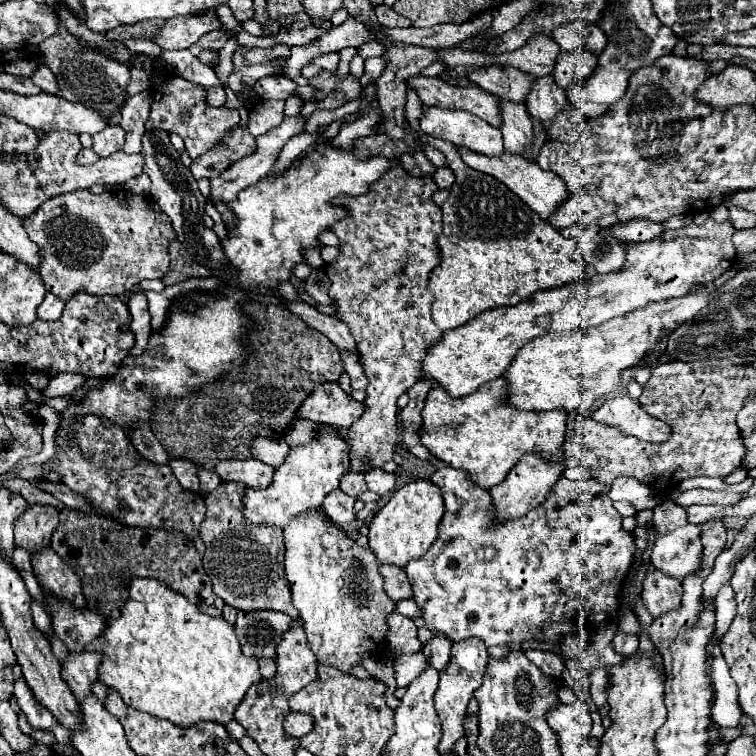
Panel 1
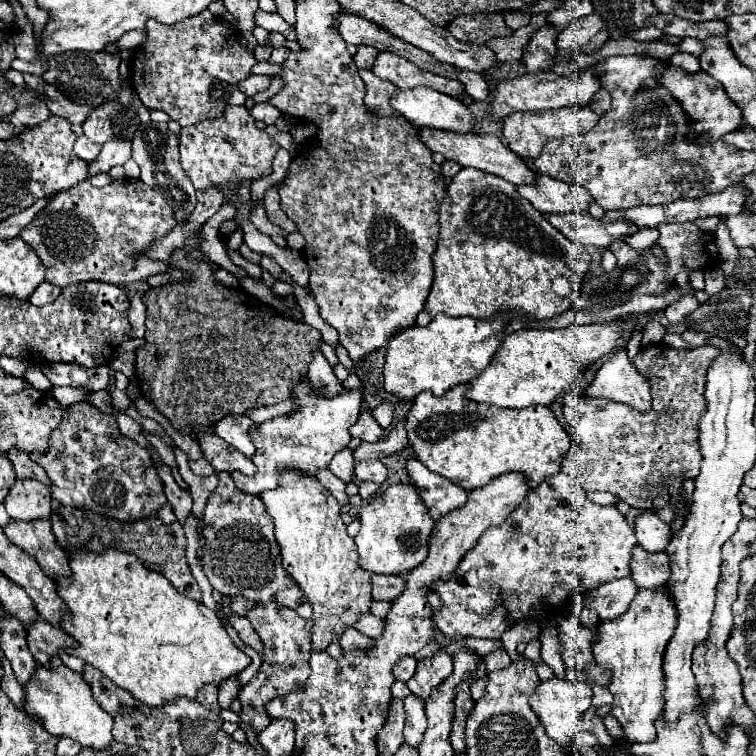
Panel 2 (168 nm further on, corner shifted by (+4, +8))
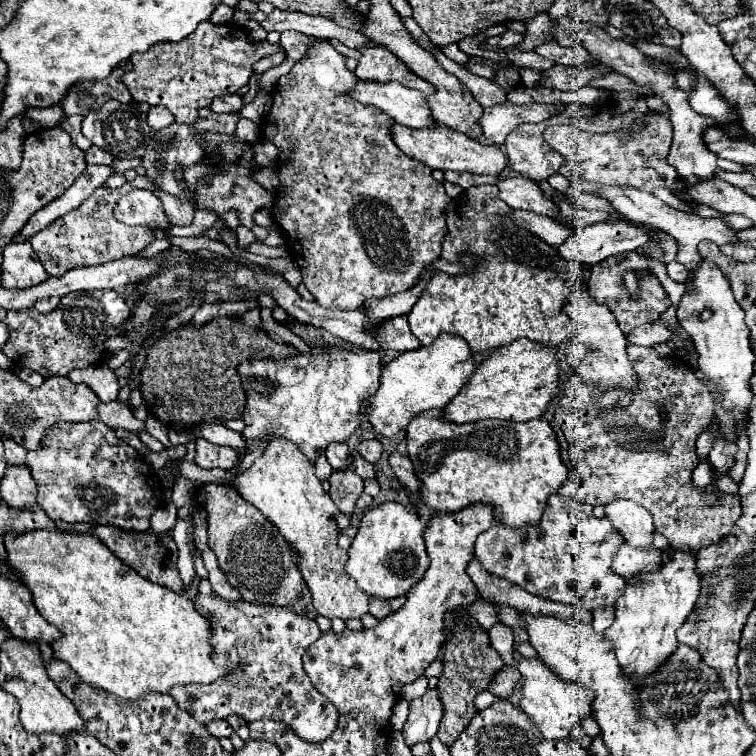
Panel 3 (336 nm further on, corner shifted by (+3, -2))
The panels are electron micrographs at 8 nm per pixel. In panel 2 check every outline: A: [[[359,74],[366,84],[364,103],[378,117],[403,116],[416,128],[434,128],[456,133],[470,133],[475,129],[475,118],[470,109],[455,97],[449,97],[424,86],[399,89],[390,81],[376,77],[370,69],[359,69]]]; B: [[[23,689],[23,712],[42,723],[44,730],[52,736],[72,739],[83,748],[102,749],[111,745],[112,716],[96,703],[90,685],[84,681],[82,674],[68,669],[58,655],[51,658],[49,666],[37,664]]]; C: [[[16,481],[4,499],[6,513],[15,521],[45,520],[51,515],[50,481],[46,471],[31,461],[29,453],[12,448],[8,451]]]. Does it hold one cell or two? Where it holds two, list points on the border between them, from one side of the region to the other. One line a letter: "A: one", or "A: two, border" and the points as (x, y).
A: two, border (397, 88), (389, 97), (389, 101), (390, 105), (399, 115)
B: one
C: two, border (17, 478), (31, 476), (48, 487)

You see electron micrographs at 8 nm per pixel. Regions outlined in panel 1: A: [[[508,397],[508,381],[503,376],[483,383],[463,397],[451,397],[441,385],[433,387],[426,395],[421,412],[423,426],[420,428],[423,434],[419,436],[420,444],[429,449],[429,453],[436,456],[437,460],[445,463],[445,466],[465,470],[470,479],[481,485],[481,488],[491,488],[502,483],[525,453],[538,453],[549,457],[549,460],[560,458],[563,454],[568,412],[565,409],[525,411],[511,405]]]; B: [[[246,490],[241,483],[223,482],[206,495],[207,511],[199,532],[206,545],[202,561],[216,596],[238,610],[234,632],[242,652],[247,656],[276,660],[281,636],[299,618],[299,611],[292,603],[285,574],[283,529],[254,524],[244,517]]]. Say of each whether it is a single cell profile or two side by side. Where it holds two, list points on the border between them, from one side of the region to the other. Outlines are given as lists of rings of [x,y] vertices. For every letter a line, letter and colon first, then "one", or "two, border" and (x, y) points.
A: one
B: two, border (238, 611), (271, 609), (284, 612), (295, 619)

